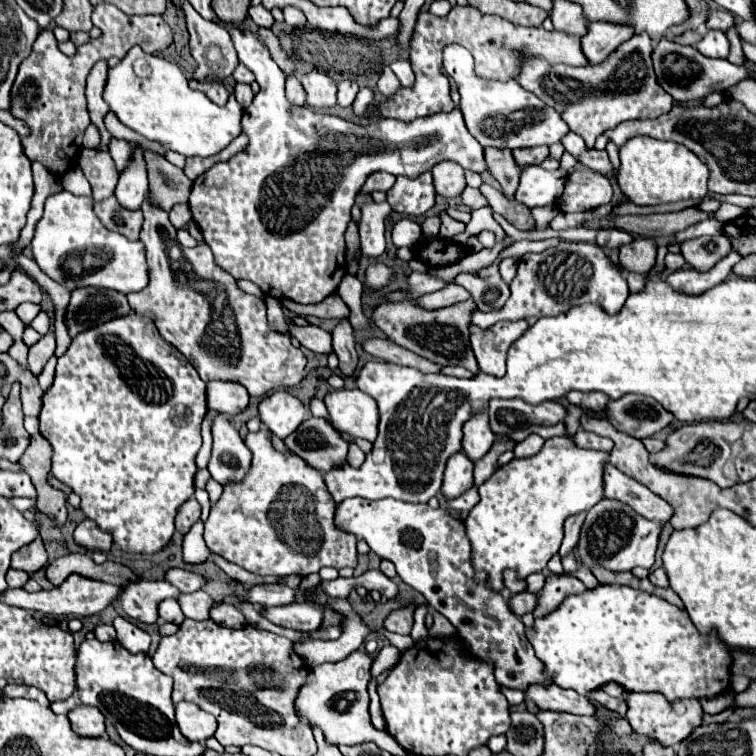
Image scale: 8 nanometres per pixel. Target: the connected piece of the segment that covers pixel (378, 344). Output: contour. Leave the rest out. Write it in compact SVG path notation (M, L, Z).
M369 339L369 341L365 341L363 349L367 353L371 353L373 357L377 357L381 361L387 361L387 363L415 367L421 373L441 373L441 365L437 365L429 359L423 359L423 357L415 355L413 351L407 351L407 349L399 347L393 341L387 341L387 339Z

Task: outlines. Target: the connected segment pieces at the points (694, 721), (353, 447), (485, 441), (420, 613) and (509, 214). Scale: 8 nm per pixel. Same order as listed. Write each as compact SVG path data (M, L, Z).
M631 693L627 697L627 715L625 719L629 721L629 725L633 727L633 731L641 737L645 737L647 741L655 741L663 747L671 747L681 743L683 739L687 739L695 727L699 727L703 723L703 709L701 703L697 699L685 699L685 701L673 701L673 705L669 705L669 701L661 701L661 697L649 697L647 693Z
M351 443L347 455L347 463L352 467L359 468L365 461L366 454L355 444Z
M487 411L473 413L473 417L465 423L463 433L465 433L463 451L471 461L479 461L495 441L495 433L489 427Z
M419 607L413 615L415 623L413 623L413 629L411 629L411 637L413 637L415 643L429 639L429 633L427 633L427 627L425 627L425 615L427 615L427 607Z
M481 185L481 193L487 197L493 211L503 215L511 225L515 225L521 231L533 231L535 229L535 219L531 217L529 207L517 203L515 199L507 199L501 191L493 189L491 185Z

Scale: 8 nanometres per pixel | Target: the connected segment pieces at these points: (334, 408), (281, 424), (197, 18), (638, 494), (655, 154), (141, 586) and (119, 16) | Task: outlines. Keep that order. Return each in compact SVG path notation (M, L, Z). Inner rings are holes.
M341 389L341 391L331 391L325 397L325 405L329 409L331 423L337 429L353 435L355 439L361 437L371 443L375 441L379 411L373 397L369 397L359 389L353 391Z
M275 391L261 399L259 417L279 439L291 435L305 419L303 403L287 391Z
M183 1L181 5L187 21L189 31L189 47L193 59L199 63L201 69L211 67L211 75L217 79L225 79L233 73L239 59L233 49L231 37L227 29L219 23L205 21L191 5L189 1Z
M609 463L605 467L605 497L625 501L643 517L657 519L661 523L667 523L673 515L673 507L667 501L663 501L659 495L649 491L643 483L631 479L629 475L621 473Z
M631 137L621 145L619 189L635 205L659 205L683 199L703 199L707 195L707 165L687 147L673 141L659 141L653 137Z
M137 581L123 587L115 605L125 609L125 613L141 623L155 623L159 619L157 607L163 599L177 599L181 591L167 581Z
M99 3L94 7L91 20L95 27L101 29L101 37L91 39L85 45L77 47L77 53L73 57L65 57L57 49L53 31L43 29L33 45L31 55L21 63L17 79L11 89L13 95L11 113L27 121L31 129L31 135L25 141L21 141L25 155L31 161L43 163L57 177L61 177L77 163L83 131L91 123L85 101L85 79L91 67L101 59L105 61L111 57L123 59L133 45L139 45L145 53L153 55L157 51L167 49L173 43L173 31L163 21L161 15L125 15L111 3ZM77 137L79 143L75 143Z

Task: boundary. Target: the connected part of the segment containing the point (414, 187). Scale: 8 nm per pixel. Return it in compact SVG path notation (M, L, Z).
M421 173L417 179L397 177L395 185L387 191L387 203L393 207L393 211L407 217L419 217L427 213L435 205L431 173Z

